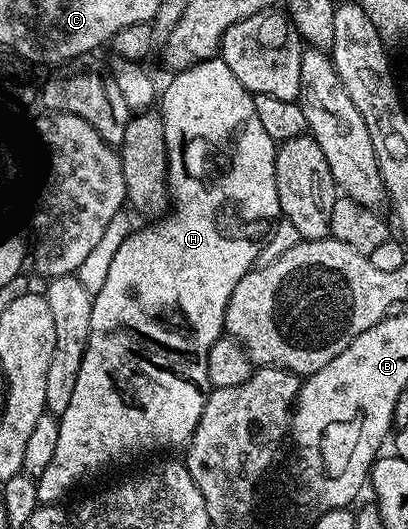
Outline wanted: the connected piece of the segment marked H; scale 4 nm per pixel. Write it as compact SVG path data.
M201 59L199 63L193 63L191 67L185 67L173 76L174 80L160 95L160 114L164 125L164 139L167 142L167 177L169 186L170 202L172 210L165 217L151 222L151 227L140 226L131 231L122 247L116 252L109 268L108 279L100 292L94 295L92 305L92 325L88 333L88 345L84 351L84 361L80 367L80 377L76 377L76 389L72 393L72 401L68 401L68 409L58 419L60 437L56 441L56 454L52 457L48 469L38 481L38 502L42 505L54 505L69 493L73 487L81 485L85 479L94 479L101 471L130 459L133 455L142 455L145 451L174 451L185 448L190 442L192 433L200 421L200 413L204 413L206 397L211 390L210 378L208 377L208 349L216 345L216 341L223 338L226 326L226 310L228 301L232 297L232 291L240 281L252 270L258 262L258 254L262 246L270 238L272 231L268 226L254 227L265 219L277 220L280 215L280 197L276 193L276 165L274 153L276 144L272 137L264 129L259 114L256 113L254 96L240 81L236 81L236 73L228 69L228 65L221 59Z

